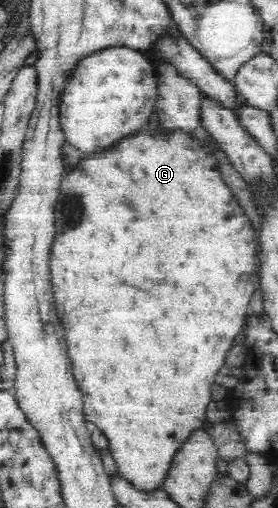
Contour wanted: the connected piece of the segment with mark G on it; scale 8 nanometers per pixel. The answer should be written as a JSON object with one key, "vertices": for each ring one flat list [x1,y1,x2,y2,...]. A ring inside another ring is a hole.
{"vertices":[[176,127,172,131,158,129,156,133,142,129,120,139,110,149,98,151,88,157,83,154,76,164,67,167,55,200,54,229,55,237,48,251,48,275,52,284,54,306,65,331,73,376,84,395,85,420,94,423,104,432,110,441,108,451,114,457,117,471,130,483,145,489,162,487,174,453,190,435,190,431,200,429,204,423,204,409,208,401,211,401,210,385,218,380,216,374,225,363,226,353,231,348,234,337,242,329,252,294,257,290,254,258,257,244,252,222,222,181,218,163,209,146],[240,275,248,275,248,279,240,281]]}

